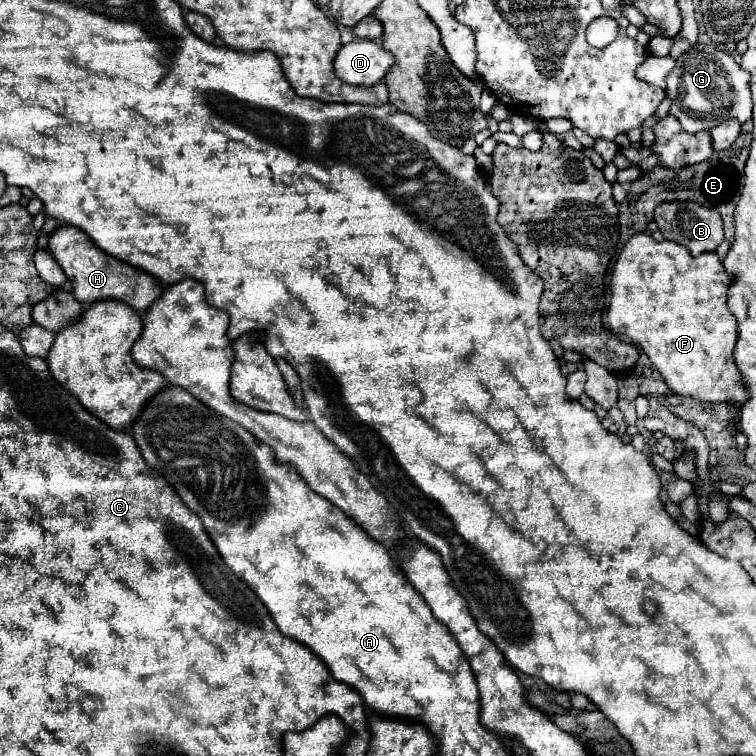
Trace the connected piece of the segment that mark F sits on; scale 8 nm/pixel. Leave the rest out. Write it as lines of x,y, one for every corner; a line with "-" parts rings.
640,232
628,240
614,266
608,328
616,336
638,344
648,354
658,372
666,378
666,384
674,394
716,404
730,402
740,408
748,400
748,390
732,356
738,340
736,318
726,306
732,278
734,276
724,270
716,252
692,256
682,244
672,240
656,242
652,236

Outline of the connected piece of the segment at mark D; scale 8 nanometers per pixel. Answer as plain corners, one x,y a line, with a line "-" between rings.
350,42
338,50
336,74
346,84
370,88
374,84
384,82
394,62
394,56
388,50
384,50
380,42

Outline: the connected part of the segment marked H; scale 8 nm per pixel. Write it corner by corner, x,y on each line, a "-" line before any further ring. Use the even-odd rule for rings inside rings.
76,226
56,228
50,236
48,250
62,266
64,274
72,282
72,292
76,300
80,300
82,304
92,304
98,300
120,300
136,308
138,312
146,312
162,294
162,284
156,278
116,260
114,256
108,256
106,252
96,248
96,244

